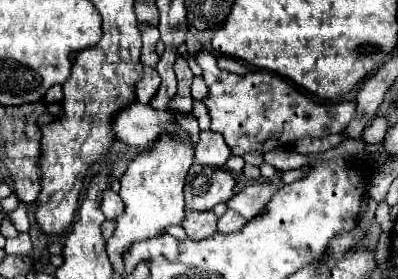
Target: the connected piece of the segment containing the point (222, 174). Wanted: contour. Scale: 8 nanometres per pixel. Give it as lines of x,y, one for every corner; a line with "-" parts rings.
194,163
186,175
186,209
210,211
234,195
236,179
230,171

